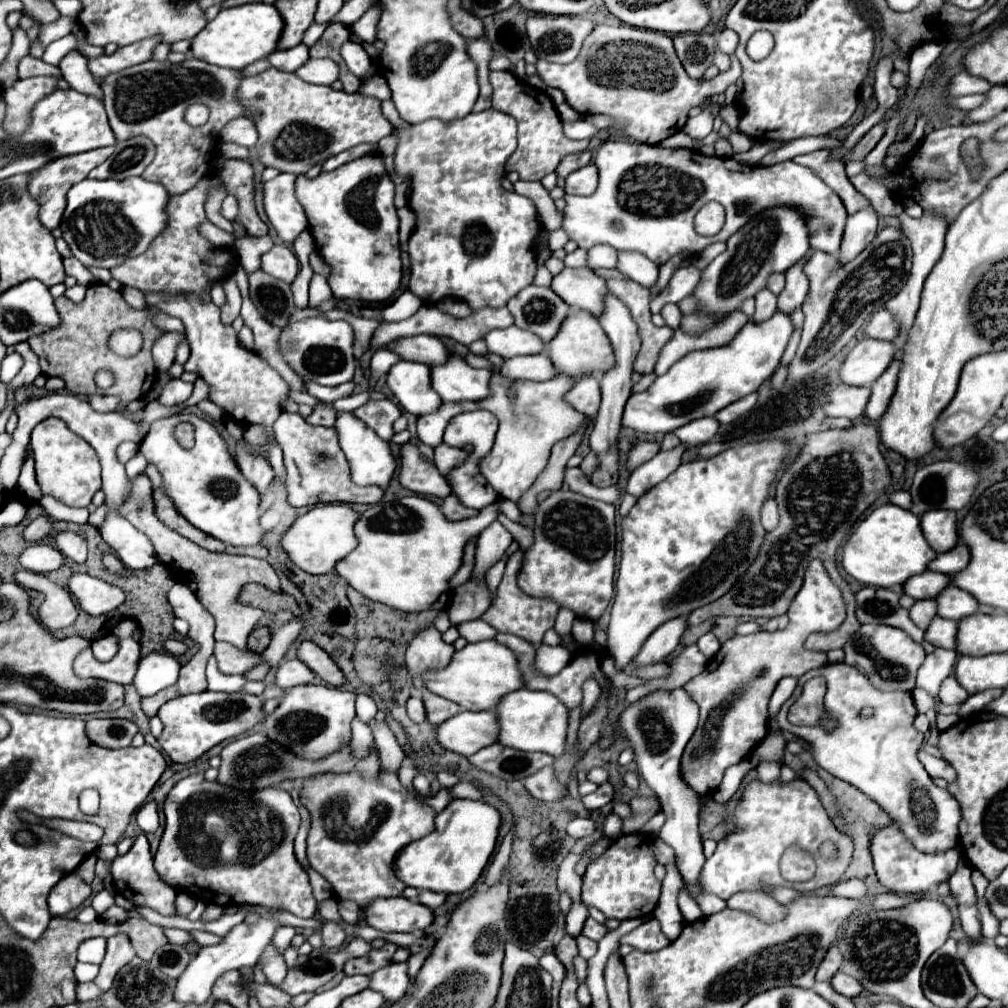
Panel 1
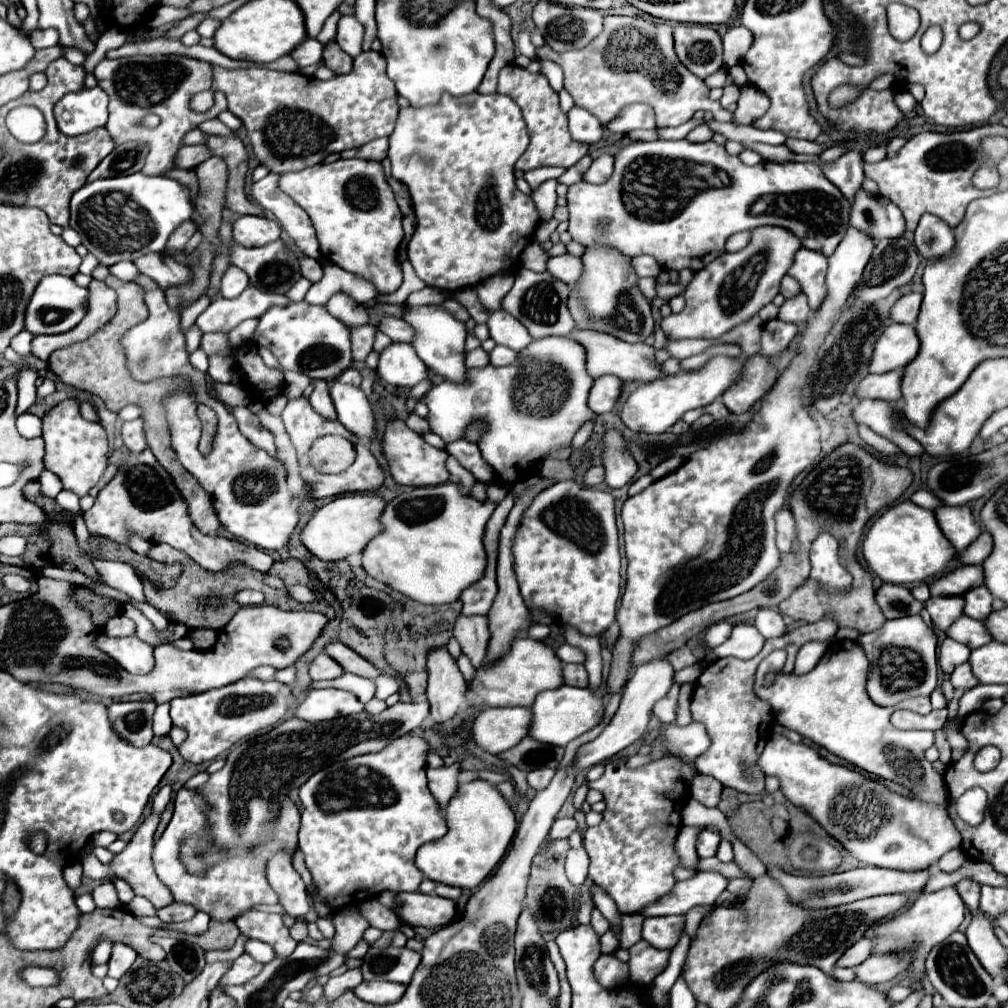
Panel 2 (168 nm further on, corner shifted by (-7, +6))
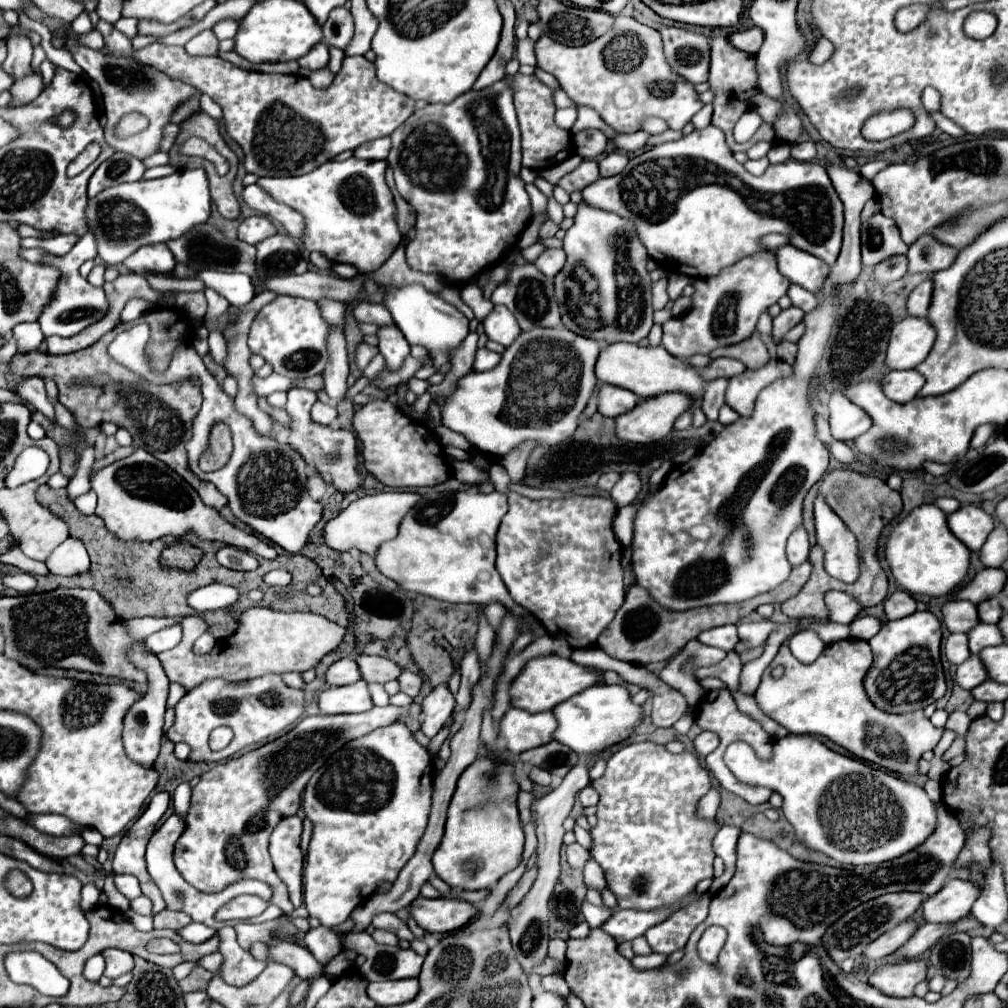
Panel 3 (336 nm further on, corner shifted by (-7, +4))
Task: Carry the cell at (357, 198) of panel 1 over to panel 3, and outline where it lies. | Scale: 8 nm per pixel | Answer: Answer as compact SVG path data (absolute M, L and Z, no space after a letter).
M351 157L347 161L327 161L319 165L307 175L299 177L259 177L257 185L265 193L269 193L275 201L289 205L305 219L305 235L303 245L307 251L319 251L333 263L349 263L357 267L359 273L373 273L377 271L397 249L401 241L401 233L395 221L395 203L391 189L385 183L385 169L387 161L363 161Z

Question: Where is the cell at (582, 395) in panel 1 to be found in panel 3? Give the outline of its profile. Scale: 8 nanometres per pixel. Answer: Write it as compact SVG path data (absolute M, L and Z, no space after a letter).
M603 385L599 391L599 413L605 417L617 417L631 411L639 403L639 397L627 389Z

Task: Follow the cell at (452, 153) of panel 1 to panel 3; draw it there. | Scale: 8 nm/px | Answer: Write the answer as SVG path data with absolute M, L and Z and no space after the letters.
M511 59L507 63L505 69L505 77L493 85L489 85L489 89L481 89L481 91L467 91L463 95L459 95L455 101L451 103L433 103L427 105L423 109L417 109L401 127L397 127L391 133L391 153L387 157L387 163L393 167L395 173L395 183L397 183L397 191L403 195L403 199L415 209L417 213L417 223L415 223L415 239L407 245L407 263L423 273L439 273L445 281L450 285L457 285L470 281L471 277L481 273L487 267L493 267L501 262L501 259L513 249L513 245L519 241L519 235L523 233L523 229L527 227L529 219L531 219L531 203L529 203L529 195L525 191L525 183L519 177L521 171L521 131L519 131L519 123L517 123L517 115L515 115L515 105L513 105L513 89L511 89L511 79L513 75L519 71L519 61Z

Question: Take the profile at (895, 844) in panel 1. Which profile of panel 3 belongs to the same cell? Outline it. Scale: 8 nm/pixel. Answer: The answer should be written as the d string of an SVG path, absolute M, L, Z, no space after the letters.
M789 734L775 741L773 757L759 761L747 743L731 743L725 751L725 763L733 775L749 785L763 785L783 797L783 813L795 829L797 841L813 851L825 853L843 865L869 865L891 861L921 845L937 825L937 811L923 787L903 781L889 771L875 769L855 757L847 757L827 749L813 735Z

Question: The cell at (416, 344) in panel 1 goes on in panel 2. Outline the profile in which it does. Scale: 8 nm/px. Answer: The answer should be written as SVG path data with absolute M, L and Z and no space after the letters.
M385 317L379 325L379 329L389 335L393 341L401 341L401 343L413 343L413 337L415 337L415 329L403 321L403 319L395 319L395 317Z

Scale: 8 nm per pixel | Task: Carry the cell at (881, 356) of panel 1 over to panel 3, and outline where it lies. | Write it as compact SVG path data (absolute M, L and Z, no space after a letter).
M905 317L891 329L887 365L891 369L915 369L931 351L935 329L923 317Z

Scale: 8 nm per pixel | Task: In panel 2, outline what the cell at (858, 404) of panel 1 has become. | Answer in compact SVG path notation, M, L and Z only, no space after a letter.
M901 369L883 375L867 375L857 385L857 399L885 399L901 401Z

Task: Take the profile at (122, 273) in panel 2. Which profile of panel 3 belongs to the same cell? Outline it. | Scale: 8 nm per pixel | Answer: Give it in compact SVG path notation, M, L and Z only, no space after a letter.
M147 277L149 285L157 291L203 291L205 285L197 279L165 279L165 277Z

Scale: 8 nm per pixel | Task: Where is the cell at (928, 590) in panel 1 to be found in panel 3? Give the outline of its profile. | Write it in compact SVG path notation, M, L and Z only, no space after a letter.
M983 569L975 575L975 579L957 591L955 599L967 599L975 605L979 605L983 599L997 597L1001 593L1001 587L1005 587L1005 571L1003 569Z

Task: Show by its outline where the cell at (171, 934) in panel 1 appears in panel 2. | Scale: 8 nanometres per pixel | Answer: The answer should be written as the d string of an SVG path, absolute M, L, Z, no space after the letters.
M133 897L125 907L127 907L133 915L137 915L137 917L155 917L155 915L157 915L155 907L153 907L147 899L143 899L143 897Z

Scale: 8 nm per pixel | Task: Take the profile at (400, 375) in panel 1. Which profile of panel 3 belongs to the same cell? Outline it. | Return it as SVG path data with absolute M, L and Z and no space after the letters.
M397 325L381 327L377 337L379 337L379 353L385 357L387 367L391 371L397 371L401 367L403 359L409 355L407 339L401 335Z

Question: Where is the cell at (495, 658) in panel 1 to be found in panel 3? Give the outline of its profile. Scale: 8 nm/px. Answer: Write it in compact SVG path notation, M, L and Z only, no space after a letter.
M557 655L539 657L527 663L521 675L511 683L511 706L525 709L529 713L543 713L551 711L557 703L581 693L583 689L599 683L599 673L591 671L583 665L573 663L571 659L561 659Z

